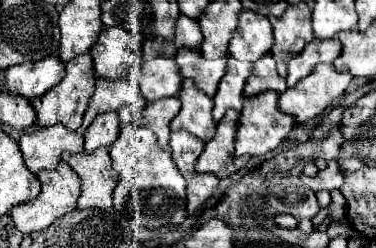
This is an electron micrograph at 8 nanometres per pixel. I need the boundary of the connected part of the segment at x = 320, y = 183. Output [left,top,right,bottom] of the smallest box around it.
[300,159,344,191]

